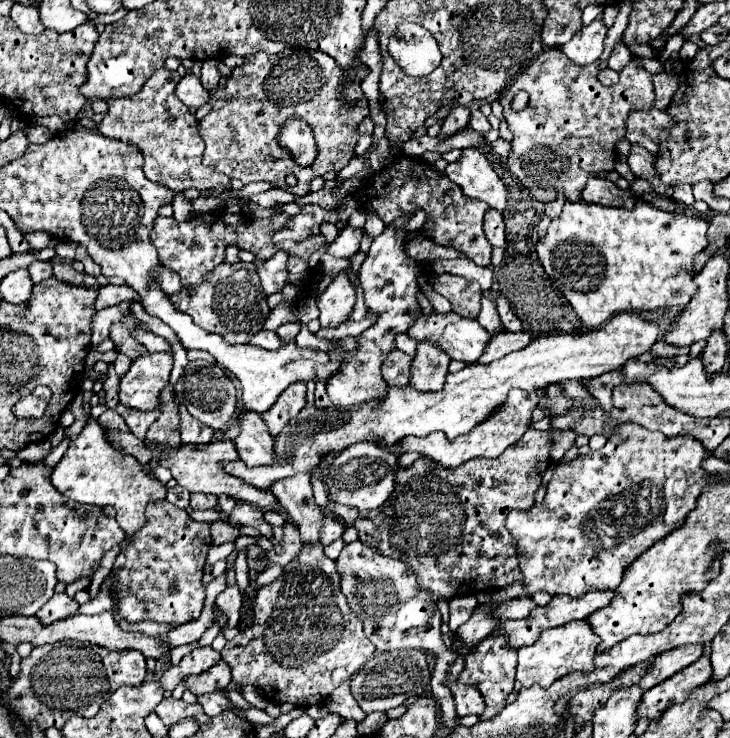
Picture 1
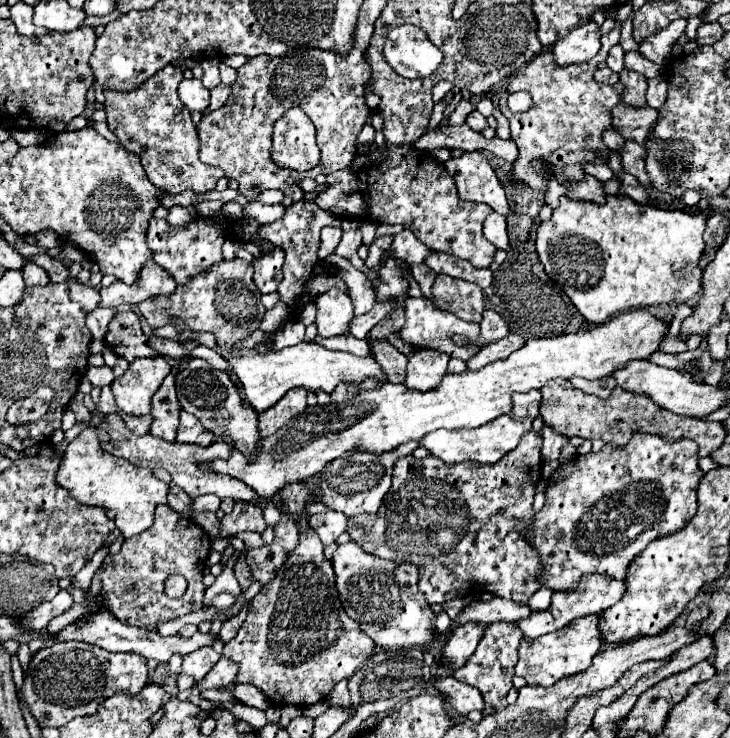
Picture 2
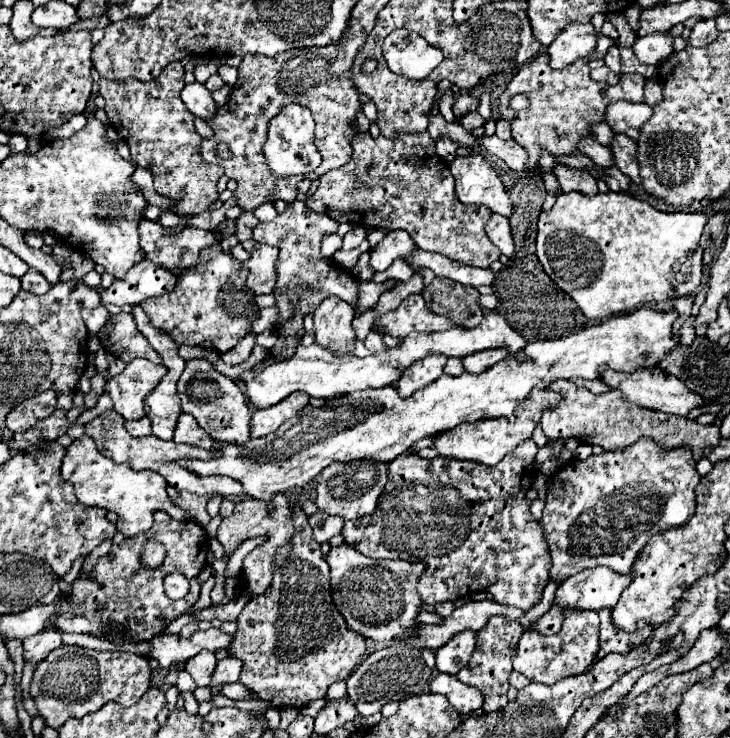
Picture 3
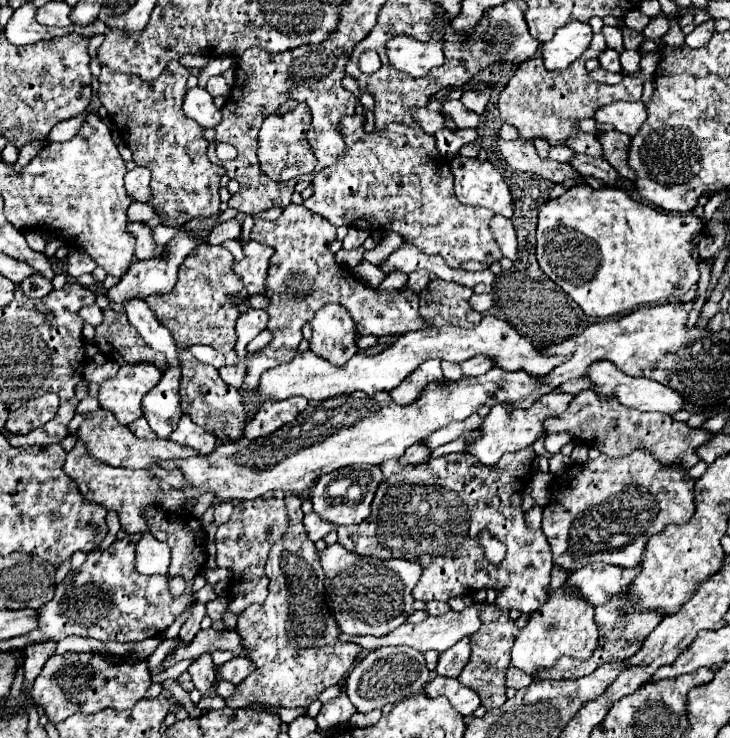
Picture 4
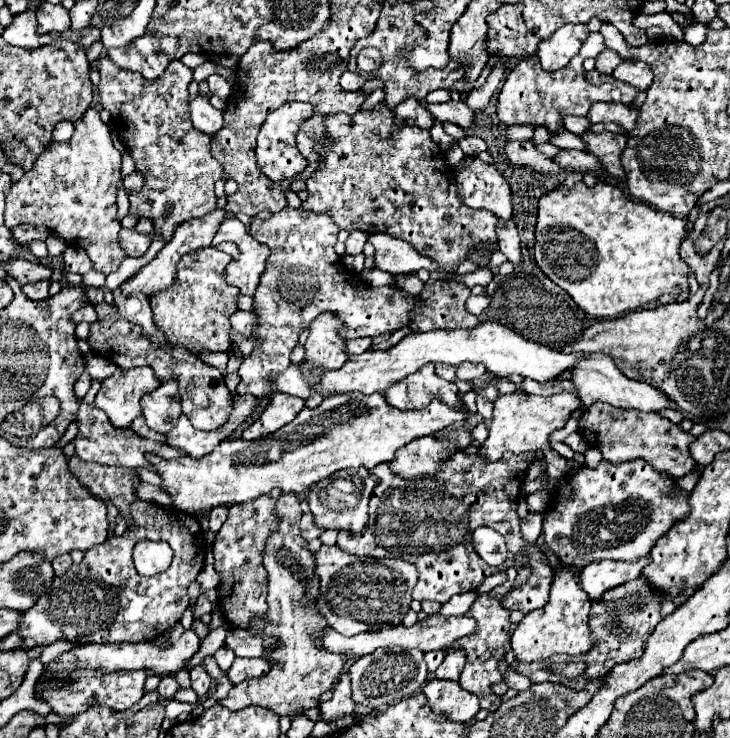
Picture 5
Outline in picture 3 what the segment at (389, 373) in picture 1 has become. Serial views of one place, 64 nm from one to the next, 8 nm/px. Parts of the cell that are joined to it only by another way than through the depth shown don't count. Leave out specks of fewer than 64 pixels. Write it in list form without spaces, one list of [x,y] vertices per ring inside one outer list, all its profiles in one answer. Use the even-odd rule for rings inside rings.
[[[370,332],[370,334],[366,336],[364,344],[366,344],[366,348],[368,348],[370,352],[382,352],[382,350],[388,350],[386,344],[384,344],[384,340],[382,340],[382,336],[380,336],[378,332]]]

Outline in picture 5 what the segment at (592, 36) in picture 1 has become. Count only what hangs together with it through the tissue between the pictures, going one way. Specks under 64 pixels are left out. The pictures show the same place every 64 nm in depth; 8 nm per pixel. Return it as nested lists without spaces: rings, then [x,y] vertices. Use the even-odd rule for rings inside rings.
[[[564,24],[558,28],[548,40],[542,40],[538,46],[538,58],[542,62],[542,68],[548,72],[564,68],[576,52],[580,52],[584,40],[588,38],[588,26],[586,24]]]

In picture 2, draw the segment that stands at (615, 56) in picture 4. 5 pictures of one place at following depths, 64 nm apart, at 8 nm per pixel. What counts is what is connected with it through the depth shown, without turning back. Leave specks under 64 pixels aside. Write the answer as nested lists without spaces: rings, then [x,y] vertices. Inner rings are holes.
[[[616,44],[610,54],[608,54],[608,60],[606,60],[606,66],[612,70],[612,72],[620,72],[624,68],[624,50],[620,44]]]

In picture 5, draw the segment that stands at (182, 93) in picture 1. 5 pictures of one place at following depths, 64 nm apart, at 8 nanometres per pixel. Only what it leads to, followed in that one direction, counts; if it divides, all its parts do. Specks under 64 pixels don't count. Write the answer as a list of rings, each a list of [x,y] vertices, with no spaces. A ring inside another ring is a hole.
[[[198,94],[198,96],[192,98],[188,104],[190,104],[192,124],[194,124],[200,132],[214,134],[214,132],[220,130],[220,126],[224,124],[224,120],[222,120],[222,110],[216,110],[216,108],[210,104],[210,98],[208,98],[208,96]]]

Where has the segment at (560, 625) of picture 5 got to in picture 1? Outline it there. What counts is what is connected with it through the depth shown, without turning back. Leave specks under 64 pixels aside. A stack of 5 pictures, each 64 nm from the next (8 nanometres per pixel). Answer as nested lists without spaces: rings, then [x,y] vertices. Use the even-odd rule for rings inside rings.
[[[574,620],[564,626],[551,628],[542,632],[536,644],[524,646],[518,650],[518,666],[516,666],[516,680],[528,688],[540,684],[548,688],[554,680],[570,674],[570,672],[584,672],[592,670],[592,660],[596,654],[600,638],[590,630],[584,620]]]

